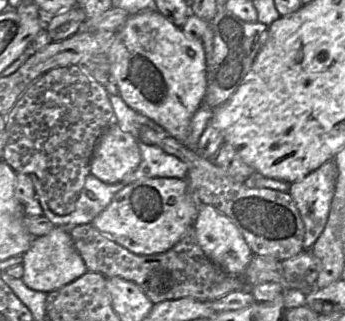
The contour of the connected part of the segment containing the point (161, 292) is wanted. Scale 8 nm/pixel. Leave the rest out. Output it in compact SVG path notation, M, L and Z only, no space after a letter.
M91 223L73 226L69 234L82 257L87 271L107 277L121 277L137 284L153 305L165 300L192 298L202 302L218 299L232 291L243 291L247 286L277 283L284 290L291 289L280 261L272 257L253 255L244 273L229 275L211 262L198 244L195 230L190 227L180 241L164 253L137 255L119 245Z

